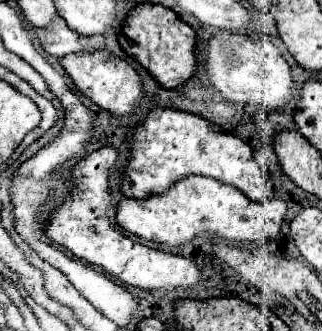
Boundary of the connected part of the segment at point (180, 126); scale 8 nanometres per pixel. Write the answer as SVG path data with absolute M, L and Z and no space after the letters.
M153 108L147 112L143 124L137 124L127 134L129 162L123 170L119 190L125 196L149 198L171 188L187 174L201 174L237 186L245 196L255 202L273 198L273 182L267 180L263 170L253 160L251 148L237 136L225 134L217 124L175 108Z

